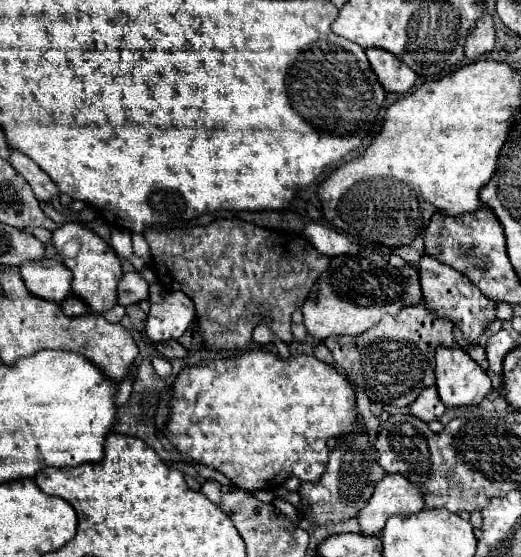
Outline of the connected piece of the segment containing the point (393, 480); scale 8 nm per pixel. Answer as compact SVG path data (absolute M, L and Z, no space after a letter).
M386 475L376 483L370 501L356 515L364 535L376 535L384 529L390 515L408 515L424 507L420 491L402 475Z

